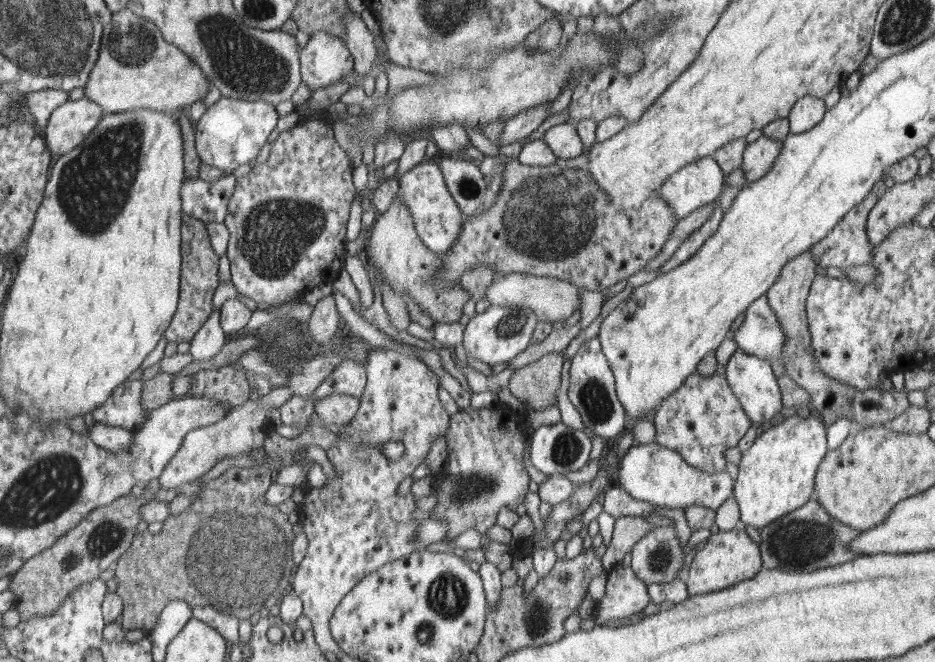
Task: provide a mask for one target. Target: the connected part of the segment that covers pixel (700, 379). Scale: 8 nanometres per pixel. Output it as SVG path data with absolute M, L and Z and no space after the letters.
M694 373L684 381L680 389L664 399L653 417L656 443L679 451L688 466L694 466L708 474L726 470L724 452L728 448L734 448L752 426L739 398L722 373L710 377Z

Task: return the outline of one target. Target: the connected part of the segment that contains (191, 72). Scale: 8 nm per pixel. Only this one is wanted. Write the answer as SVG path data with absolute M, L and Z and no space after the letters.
M125 7L113 14L112 21L103 31L99 58L95 62L95 68L91 70L84 92L88 99L98 103L107 113L152 108L156 112L178 114L182 110L187 111L194 102L202 101L211 88L212 84L207 74L188 57L188 54L184 53L184 50L174 43L169 43L150 20L135 15Z

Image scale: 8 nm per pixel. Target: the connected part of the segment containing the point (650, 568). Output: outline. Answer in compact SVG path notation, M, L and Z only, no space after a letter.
M656 526L643 536L631 550L631 568L647 585L652 583L664 584L670 582L678 576L683 576L680 572L683 568L686 552L680 546L680 539L674 526Z

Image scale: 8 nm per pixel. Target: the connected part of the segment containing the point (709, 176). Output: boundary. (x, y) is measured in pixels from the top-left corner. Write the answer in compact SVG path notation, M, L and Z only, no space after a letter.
M712 155L702 157L671 174L660 188L660 196L680 221L718 198L724 175Z

